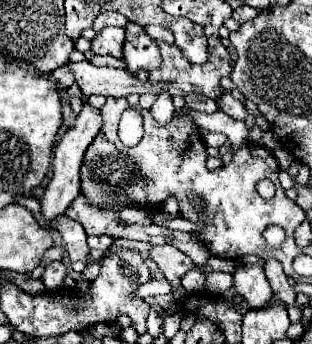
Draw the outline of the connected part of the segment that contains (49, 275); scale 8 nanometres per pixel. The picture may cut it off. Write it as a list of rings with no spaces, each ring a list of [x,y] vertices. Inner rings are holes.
[[[52,262],[50,266],[46,266],[46,270],[42,274],[42,282],[44,282],[46,290],[58,290],[62,286],[64,278],[66,278],[64,262]]]

